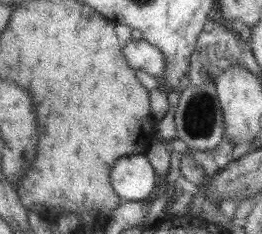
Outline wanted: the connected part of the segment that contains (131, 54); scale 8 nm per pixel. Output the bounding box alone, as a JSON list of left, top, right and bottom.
[121,39,165,79]

